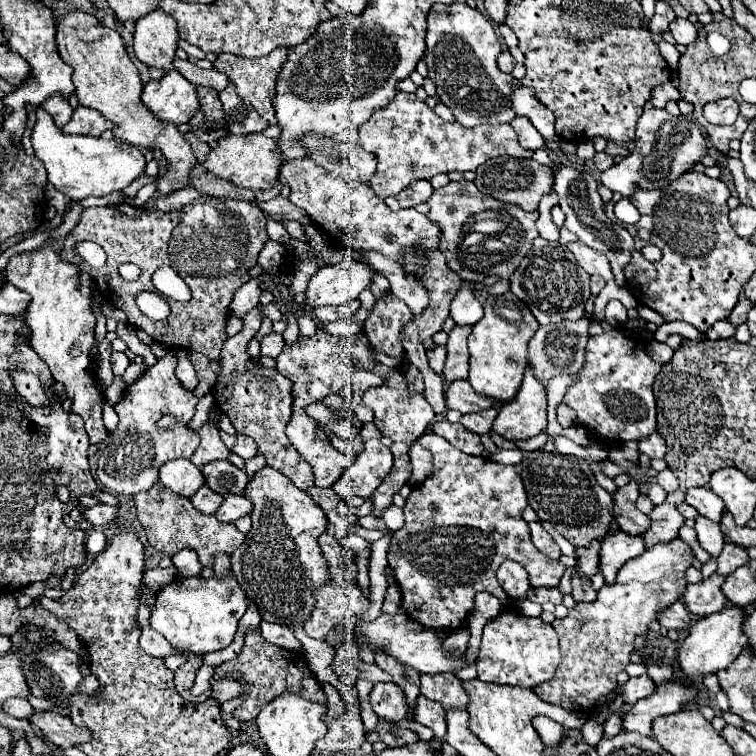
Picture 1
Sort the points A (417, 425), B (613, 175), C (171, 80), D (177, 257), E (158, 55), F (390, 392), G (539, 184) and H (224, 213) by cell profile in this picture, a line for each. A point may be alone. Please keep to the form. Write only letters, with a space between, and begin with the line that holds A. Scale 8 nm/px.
A F
B
C
D H
E
G

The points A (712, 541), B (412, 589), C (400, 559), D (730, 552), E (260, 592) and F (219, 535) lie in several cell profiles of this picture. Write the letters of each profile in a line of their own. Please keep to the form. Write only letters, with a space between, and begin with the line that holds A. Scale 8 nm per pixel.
A
B C
D
E
F

